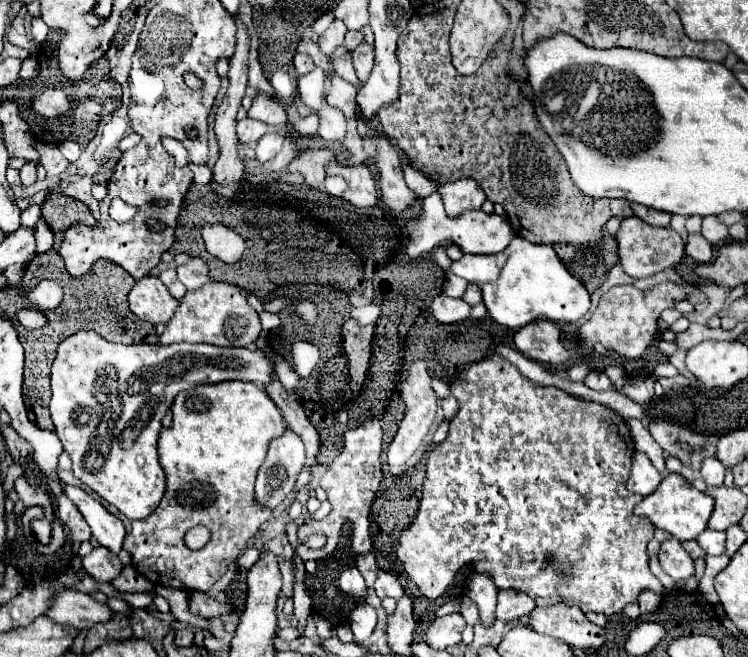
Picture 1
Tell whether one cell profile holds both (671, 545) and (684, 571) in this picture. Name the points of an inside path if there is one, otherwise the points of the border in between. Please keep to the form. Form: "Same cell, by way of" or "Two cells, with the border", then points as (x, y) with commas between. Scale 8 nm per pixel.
Same cell, by way of (687, 563)

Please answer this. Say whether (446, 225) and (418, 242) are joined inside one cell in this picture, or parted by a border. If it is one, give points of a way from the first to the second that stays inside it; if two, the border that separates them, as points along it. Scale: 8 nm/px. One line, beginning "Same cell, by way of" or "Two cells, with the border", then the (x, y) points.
Same cell, by way of (432, 235)

